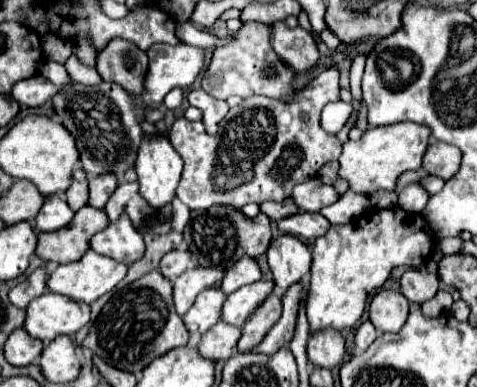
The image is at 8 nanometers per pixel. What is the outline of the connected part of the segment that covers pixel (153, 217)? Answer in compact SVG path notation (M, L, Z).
M138 182L120 184L106 204L106 214L114 222L122 214L128 214L134 228L140 234L168 234L170 218L172 218L172 204L166 204L162 210L154 210L138 192Z

